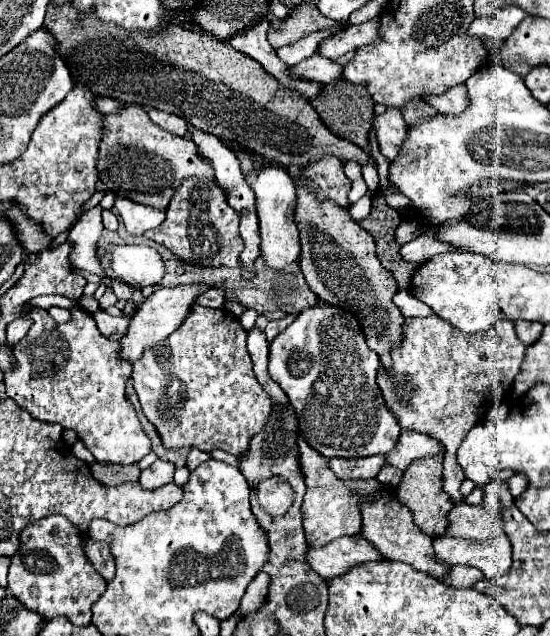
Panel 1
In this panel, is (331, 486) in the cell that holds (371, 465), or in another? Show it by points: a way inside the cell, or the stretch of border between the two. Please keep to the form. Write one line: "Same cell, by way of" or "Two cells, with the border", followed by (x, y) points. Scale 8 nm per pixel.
Two cells, with the border (329, 458), (329, 465), (331, 471), (333, 471), (333, 473), (335, 473), (335, 475), (337, 477), (340, 477), (341, 479), (365, 480), (376, 478)

